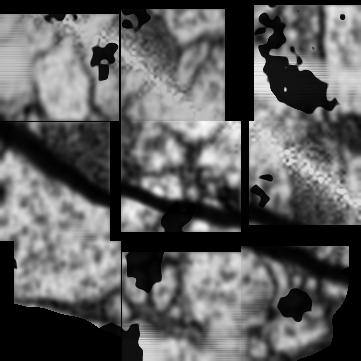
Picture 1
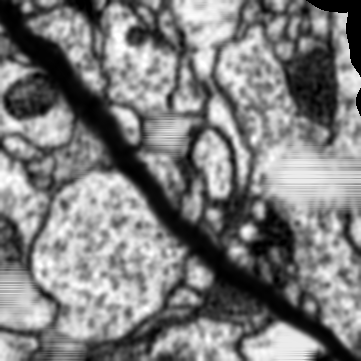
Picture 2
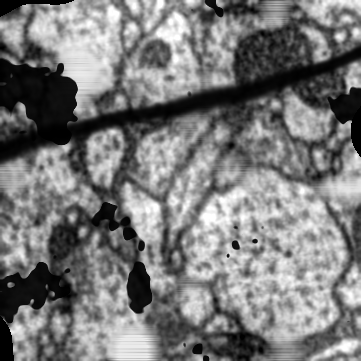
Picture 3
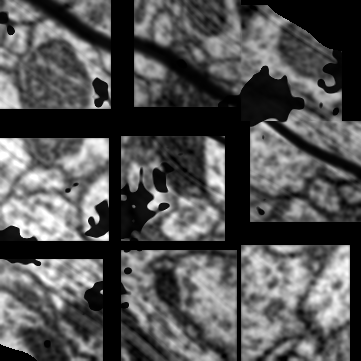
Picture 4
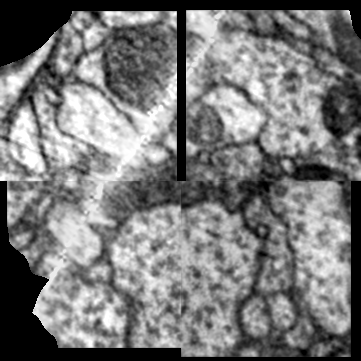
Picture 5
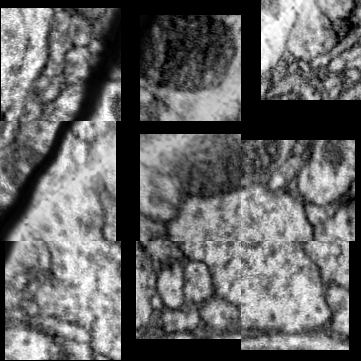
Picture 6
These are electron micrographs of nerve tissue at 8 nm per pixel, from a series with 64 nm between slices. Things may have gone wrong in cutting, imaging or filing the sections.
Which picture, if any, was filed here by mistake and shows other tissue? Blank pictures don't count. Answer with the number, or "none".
none

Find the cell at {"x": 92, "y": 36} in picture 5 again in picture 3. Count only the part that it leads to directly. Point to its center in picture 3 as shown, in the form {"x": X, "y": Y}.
{"x": 155, "y": 4}

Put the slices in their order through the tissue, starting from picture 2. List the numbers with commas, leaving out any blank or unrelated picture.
2, 3, 4, 1, 6, 5

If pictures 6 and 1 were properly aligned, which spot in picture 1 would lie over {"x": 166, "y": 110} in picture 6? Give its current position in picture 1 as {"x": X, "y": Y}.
{"x": 125, "y": 106}

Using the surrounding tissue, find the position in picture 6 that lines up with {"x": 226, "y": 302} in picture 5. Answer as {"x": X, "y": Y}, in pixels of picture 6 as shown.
{"x": 220, "y": 260}

